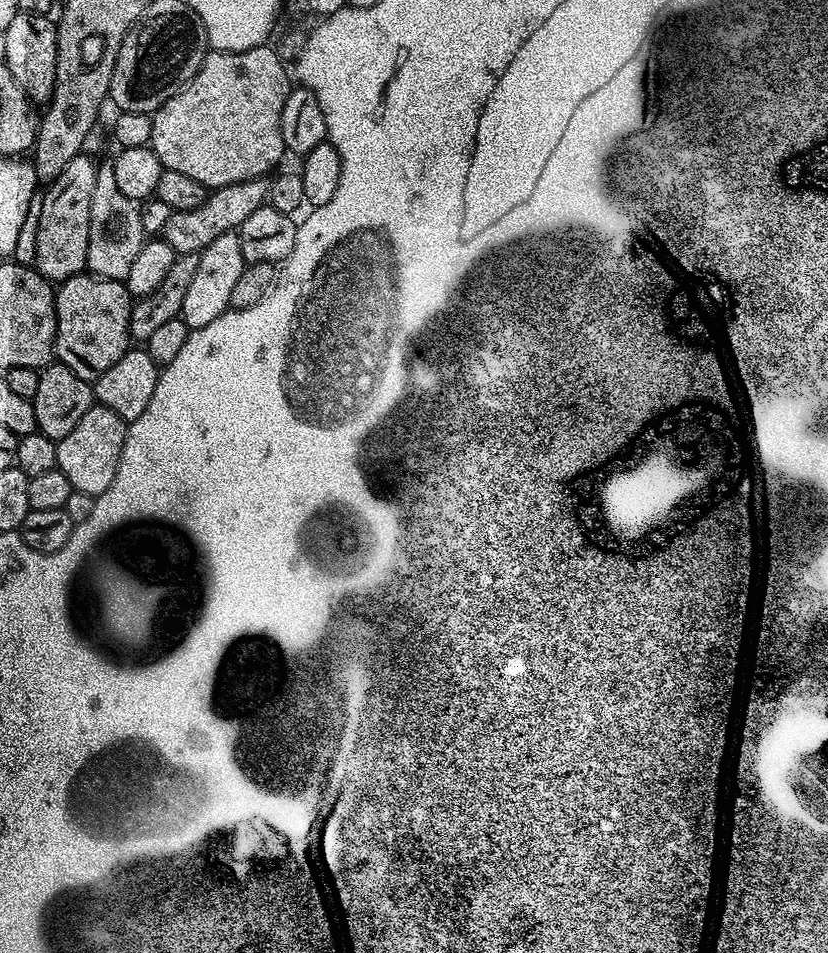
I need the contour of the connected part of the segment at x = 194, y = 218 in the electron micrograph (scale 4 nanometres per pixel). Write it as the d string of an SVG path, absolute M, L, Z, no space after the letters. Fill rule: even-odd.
M261 178L258 180L247 180L230 186L222 186L209 191L208 197L202 206L194 210L182 210L172 212L169 221L166 222L162 238L177 254L199 254L204 251L218 234L236 232L254 214L254 210L265 207L268 198L269 181Z

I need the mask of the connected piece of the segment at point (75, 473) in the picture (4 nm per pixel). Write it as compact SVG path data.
M99 402L93 403L92 408L78 418L78 426L58 441L56 453L57 465L70 478L75 491L99 494L109 488L110 482L115 481L114 474L120 471L125 435L126 422L123 418Z

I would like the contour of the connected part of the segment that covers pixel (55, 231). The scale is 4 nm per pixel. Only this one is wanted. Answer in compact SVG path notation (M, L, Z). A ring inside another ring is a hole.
M81 154L66 162L66 170L58 174L43 193L41 217L38 218L37 254L34 267L50 282L68 280L85 271L87 242L90 234L91 195L94 192L97 161Z

